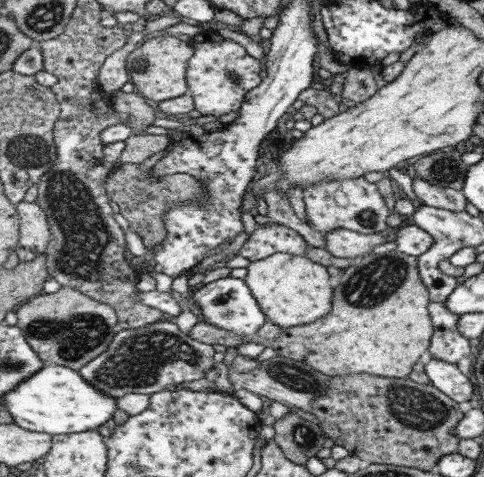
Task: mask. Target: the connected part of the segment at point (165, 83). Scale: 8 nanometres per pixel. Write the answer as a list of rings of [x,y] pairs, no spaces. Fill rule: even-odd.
[[[159,35],[158,38],[153,37],[150,40],[141,42],[126,57],[125,70],[129,82],[134,86],[134,91],[137,94],[154,100],[154,102],[162,102],[169,98],[182,96],[187,92],[185,69],[192,53],[193,49],[189,42],[181,42],[169,35]]]

